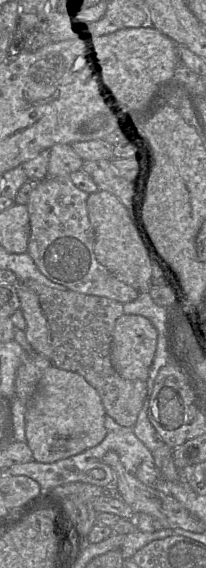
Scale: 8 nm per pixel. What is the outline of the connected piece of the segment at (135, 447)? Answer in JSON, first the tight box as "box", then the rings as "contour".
{"box":[84,415,154,494],"contour":[[[105,415],[104,427],[106,436],[97,446],[84,451],[88,452],[87,459],[96,459],[96,469],[105,472],[104,479],[91,479],[91,484],[106,490],[106,493],[116,494],[116,475],[113,470],[103,463],[103,458],[108,451],[118,454],[119,460],[125,469],[135,475],[142,463],[153,463],[154,458],[149,449],[136,437],[131,427],[118,425],[113,418]]]}

